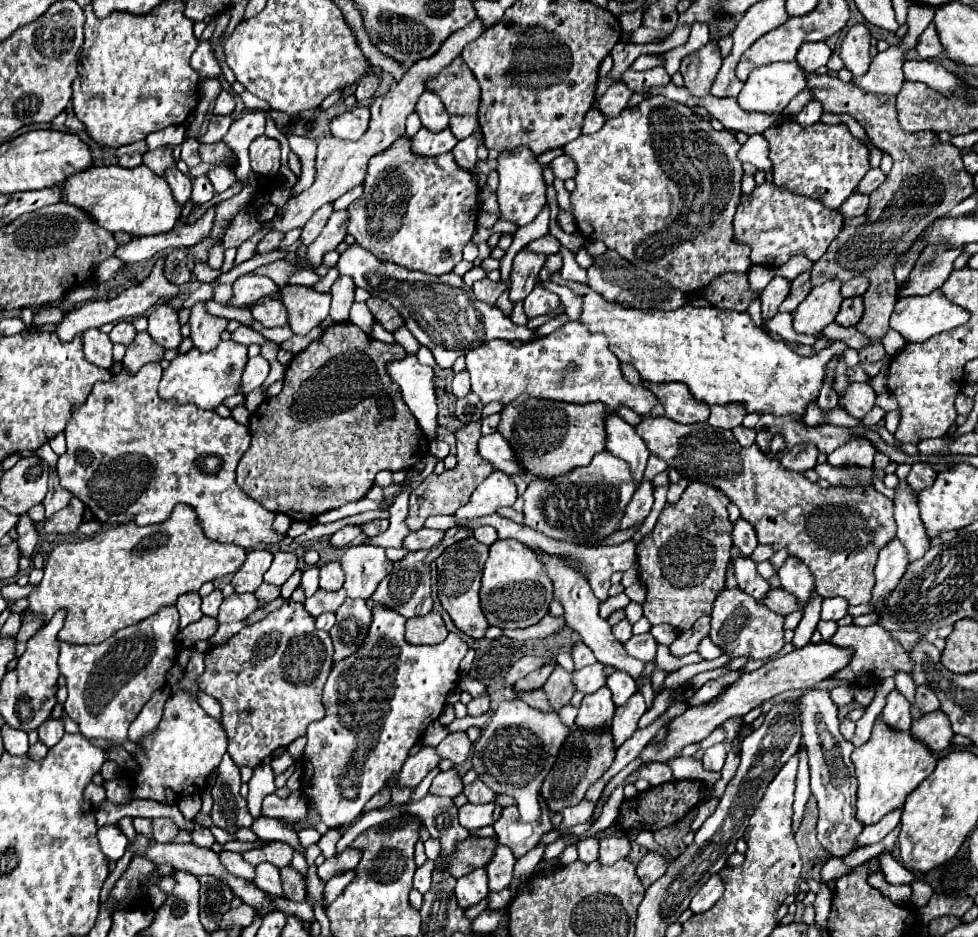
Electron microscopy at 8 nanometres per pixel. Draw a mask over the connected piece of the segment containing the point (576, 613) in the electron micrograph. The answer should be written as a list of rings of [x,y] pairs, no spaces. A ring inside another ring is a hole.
[[[536,550],[538,554],[538,560],[542,560],[544,564],[544,570],[548,570],[548,576],[552,578],[554,582],[554,594],[562,600],[562,606],[564,606],[564,618],[566,618],[566,624],[568,628],[576,630],[580,634],[580,638],[584,640],[584,644],[594,652],[596,660],[606,664],[606,666],[612,666],[612,668],[618,668],[622,672],[628,672],[638,686],[642,686],[642,674],[644,674],[644,664],[632,656],[626,654],[624,646],[614,638],[612,634],[612,628],[606,620],[602,620],[598,616],[598,606],[600,602],[596,600],[596,596],[592,596],[592,588],[590,584],[574,570],[570,570],[570,566],[564,564],[564,560],[560,556],[548,556],[548,554],[542,554],[540,550]]]

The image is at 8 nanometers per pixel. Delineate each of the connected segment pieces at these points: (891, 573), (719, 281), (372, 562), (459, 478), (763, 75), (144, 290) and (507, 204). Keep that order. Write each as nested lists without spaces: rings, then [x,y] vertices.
[[[898,538],[890,540],[880,552],[878,552],[878,562],[876,562],[876,586],[872,592],[874,600],[884,600],[892,588],[900,582],[900,576],[906,572],[908,566],[908,552],[902,546]]]
[[[726,272],[714,278],[704,290],[702,296],[716,308],[746,312],[748,306],[756,300],[760,292],[752,292],[748,284],[748,274]]]
[[[370,544],[350,546],[342,556],[340,564],[346,572],[344,590],[350,598],[364,600],[372,596],[376,584],[380,584],[380,580],[384,580],[384,574],[392,570],[392,562],[386,558],[384,548]]]
[[[466,424],[462,430],[456,432],[456,448],[458,448],[458,466],[454,470],[446,470],[442,476],[436,476],[436,474],[430,474],[412,494],[410,494],[410,514],[406,518],[406,524],[410,530],[420,530],[424,526],[424,520],[432,514],[452,514],[456,512],[456,508],[464,506],[474,488],[484,482],[484,478],[488,478],[494,468],[492,464],[488,464],[486,460],[482,460],[480,456],[476,456],[476,444],[478,444],[478,438],[480,438],[480,424]]]
[[[796,62],[768,64],[750,72],[742,92],[738,94],[738,106],[746,112],[764,112],[764,114],[782,114],[786,104],[804,90],[804,70]]]
[[[160,258],[158,262],[154,264],[150,276],[142,282],[138,282],[136,286],[130,286],[126,290],[122,290],[118,294],[118,298],[114,300],[100,300],[100,302],[88,302],[84,306],[80,306],[78,310],[72,310],[66,314],[64,322],[58,324],[56,328],[56,334],[60,336],[60,340],[64,342],[70,342],[78,332],[84,332],[84,330],[90,330],[90,328],[100,328],[102,324],[108,324],[108,322],[118,322],[122,318],[128,318],[128,316],[144,316],[150,308],[154,308],[156,304],[160,302],[166,302],[166,300],[172,300],[180,294],[178,286],[176,284],[170,284],[166,278],[164,278],[165,259]]]
[[[528,148],[502,152],[498,158],[498,174],[500,174],[500,184],[496,194],[498,194],[500,218],[510,220],[516,226],[530,224],[546,204],[546,182],[542,178],[542,166],[536,162],[536,156],[532,156]]]

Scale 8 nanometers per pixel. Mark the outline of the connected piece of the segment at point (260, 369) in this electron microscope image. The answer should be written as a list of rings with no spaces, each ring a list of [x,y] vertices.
[[[256,356],[256,358],[250,358],[246,368],[244,368],[244,374],[242,374],[242,380],[240,380],[240,394],[250,394],[252,390],[256,390],[268,376],[268,370],[270,370],[270,364],[268,360],[264,360],[262,356]]]

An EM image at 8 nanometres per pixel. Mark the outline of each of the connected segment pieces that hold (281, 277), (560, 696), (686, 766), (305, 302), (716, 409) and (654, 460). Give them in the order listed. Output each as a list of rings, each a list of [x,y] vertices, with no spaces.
[[[278,260],[278,262],[272,262],[272,264],[260,266],[256,270],[256,274],[264,274],[264,276],[272,278],[278,286],[284,286],[292,272],[296,272],[296,262],[286,262],[286,260]]]
[[[556,666],[542,690],[548,694],[552,708],[558,712],[562,706],[570,702],[570,698],[576,692],[576,686],[572,684],[572,674],[566,672],[562,666]]]
[[[680,756],[676,760],[670,760],[668,762],[672,772],[674,772],[674,778],[678,780],[704,780],[704,784],[708,786],[714,786],[720,778],[720,772],[710,772],[710,770],[704,770],[702,762],[693,757]]]
[[[286,286],[282,288],[282,304],[288,308],[290,330],[304,336],[328,316],[330,294],[320,294],[308,286]]]
[[[728,404],[728,406],[712,406],[710,408],[710,424],[724,430],[734,430],[742,424],[746,412],[740,404]]]
[[[652,454],[650,460],[648,460],[648,466],[646,466],[644,478],[650,480],[650,478],[654,478],[654,474],[660,474],[660,472],[664,472],[664,470],[668,470],[668,464],[666,464],[662,458],[658,458],[658,456]]]

